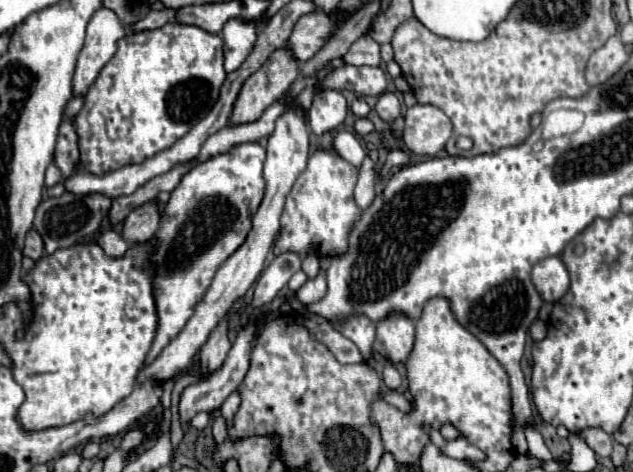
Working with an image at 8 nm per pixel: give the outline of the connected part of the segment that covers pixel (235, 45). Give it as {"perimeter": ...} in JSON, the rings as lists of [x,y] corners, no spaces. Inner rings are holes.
{"perimeter":[[[231,19],[225,23],[221,31],[221,37],[225,41],[225,73],[235,71],[245,61],[245,57],[253,49],[259,29],[261,23],[249,23],[241,19]]]}

